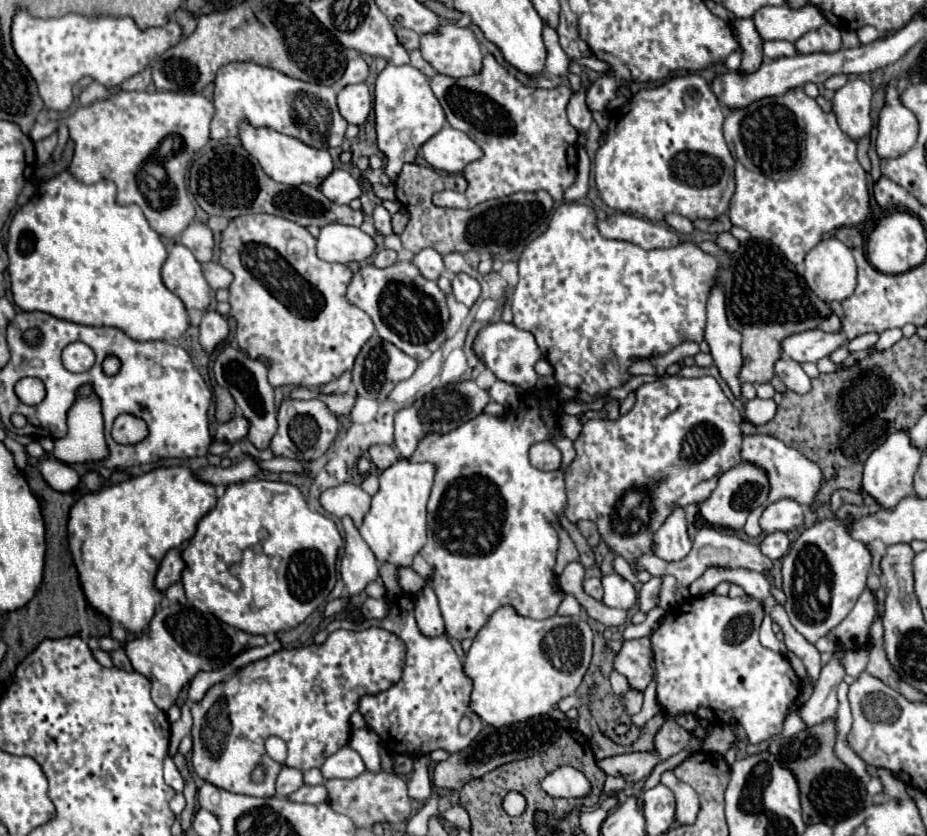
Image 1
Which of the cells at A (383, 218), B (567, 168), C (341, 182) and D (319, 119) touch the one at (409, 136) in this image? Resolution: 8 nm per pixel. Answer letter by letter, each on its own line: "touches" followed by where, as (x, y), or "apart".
A: apart
B: touches (438, 101)
C: apart
D: apart

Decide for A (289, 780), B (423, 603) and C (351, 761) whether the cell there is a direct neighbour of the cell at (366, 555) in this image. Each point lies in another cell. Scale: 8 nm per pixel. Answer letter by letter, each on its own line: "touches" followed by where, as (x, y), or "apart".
A: apart
B: apart
C: apart

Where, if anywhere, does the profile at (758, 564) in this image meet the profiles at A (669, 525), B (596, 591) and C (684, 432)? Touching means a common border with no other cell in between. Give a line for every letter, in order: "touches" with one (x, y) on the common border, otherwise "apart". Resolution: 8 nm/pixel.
A: touches (674, 560)
B: apart
C: touches (640, 556)

